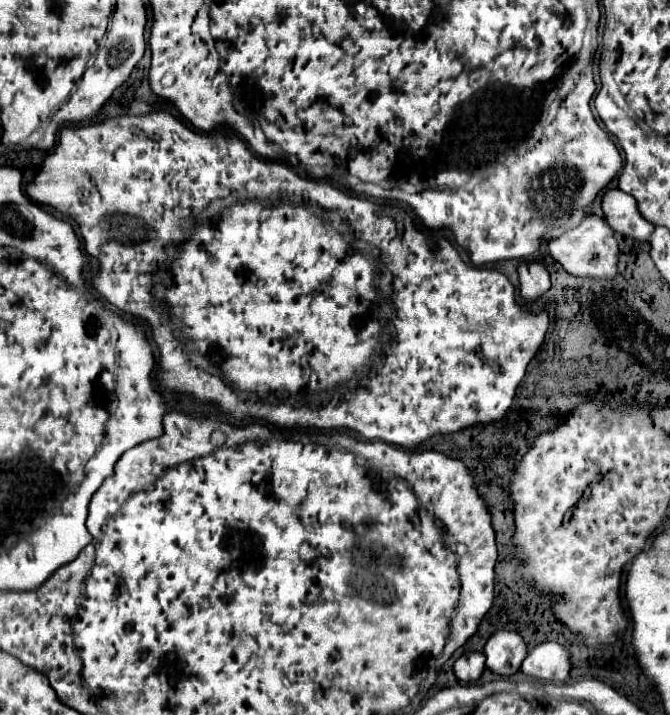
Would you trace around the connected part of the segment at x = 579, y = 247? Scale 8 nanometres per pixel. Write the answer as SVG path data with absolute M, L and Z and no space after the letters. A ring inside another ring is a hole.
M571 209L569 219L563 223L563 227L557 229L553 233L553 237L546 239L551 240L549 241L551 257L555 261L559 261L567 269L567 273L571 273L575 277L593 277L593 279L615 277L619 247L617 247L613 229L599 215L595 215L595 213L585 215L585 209Z

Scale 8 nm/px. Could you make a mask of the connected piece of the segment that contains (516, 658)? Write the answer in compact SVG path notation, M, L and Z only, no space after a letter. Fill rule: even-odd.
M497 631L489 637L483 653L487 657L487 667L493 673L509 677L521 669L521 663L527 657L527 647L519 633Z

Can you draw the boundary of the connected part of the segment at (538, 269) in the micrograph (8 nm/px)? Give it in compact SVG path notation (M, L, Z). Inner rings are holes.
M521 261L519 281L521 281L523 299L531 301L541 297L549 289L549 271L539 261Z

